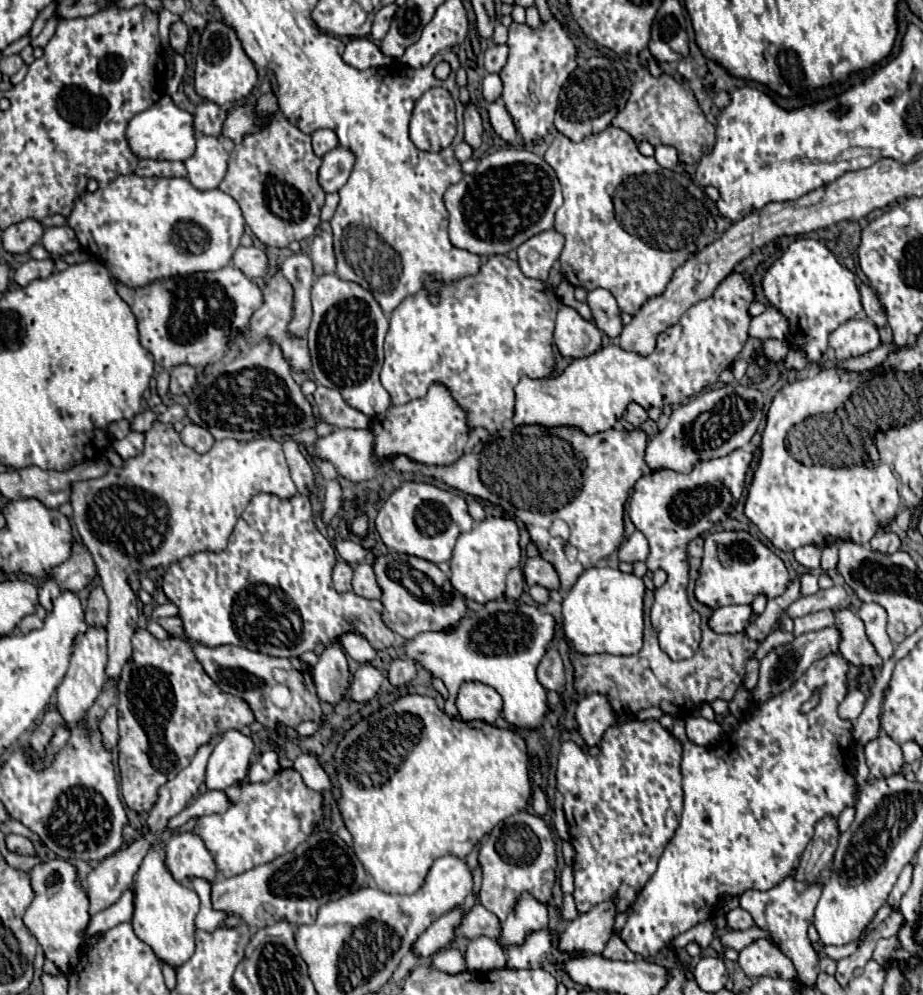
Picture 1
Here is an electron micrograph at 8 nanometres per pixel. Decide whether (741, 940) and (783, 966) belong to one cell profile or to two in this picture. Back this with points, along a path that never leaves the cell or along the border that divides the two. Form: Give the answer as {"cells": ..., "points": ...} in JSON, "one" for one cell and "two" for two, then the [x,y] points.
{"cells":"two","points":[[739,953],[746,946],[750,946],[750,944],[761,939],[769,940],[775,945]]}

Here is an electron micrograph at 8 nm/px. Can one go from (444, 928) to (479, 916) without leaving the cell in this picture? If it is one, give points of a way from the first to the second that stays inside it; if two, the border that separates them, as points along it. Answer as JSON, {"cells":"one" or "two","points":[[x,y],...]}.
{"cells":"two","points":[[456,941],[454,930],[456,929],[456,926],[460,924],[461,917],[464,915],[465,912],[465,908]]}

